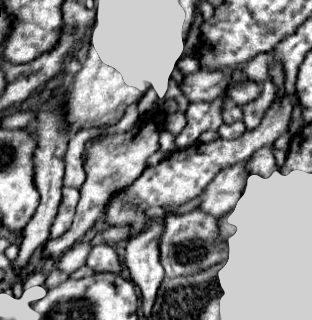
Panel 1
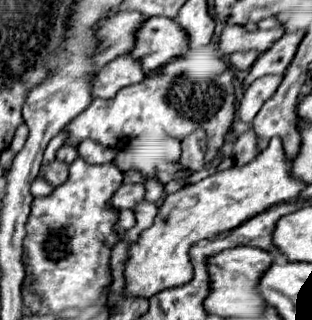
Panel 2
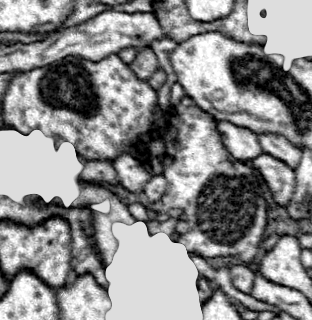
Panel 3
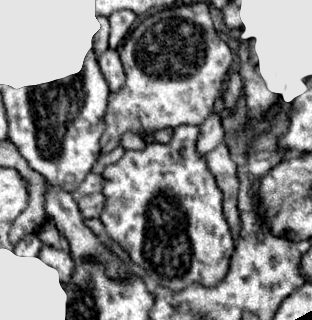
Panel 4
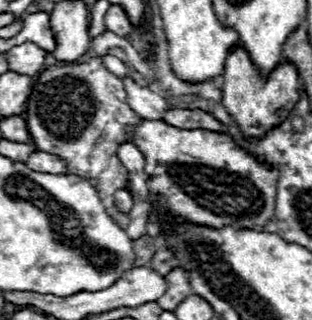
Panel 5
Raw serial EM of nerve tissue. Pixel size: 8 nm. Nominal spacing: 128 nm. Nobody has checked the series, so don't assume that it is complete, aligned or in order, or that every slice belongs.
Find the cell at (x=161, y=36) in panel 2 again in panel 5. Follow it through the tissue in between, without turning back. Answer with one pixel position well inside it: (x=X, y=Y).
(x=13, y=128)

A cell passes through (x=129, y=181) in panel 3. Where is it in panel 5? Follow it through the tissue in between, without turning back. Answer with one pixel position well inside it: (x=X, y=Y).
(x=150, y=106)

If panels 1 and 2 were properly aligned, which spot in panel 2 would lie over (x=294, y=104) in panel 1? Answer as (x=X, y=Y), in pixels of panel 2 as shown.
(x=3, y=180)

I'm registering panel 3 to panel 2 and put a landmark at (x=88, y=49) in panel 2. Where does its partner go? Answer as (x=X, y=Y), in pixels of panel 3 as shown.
(x=256, y=99)

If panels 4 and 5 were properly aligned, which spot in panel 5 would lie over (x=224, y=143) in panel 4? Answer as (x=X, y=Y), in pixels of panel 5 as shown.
(x=178, y=106)

